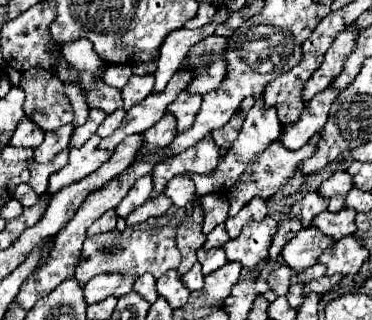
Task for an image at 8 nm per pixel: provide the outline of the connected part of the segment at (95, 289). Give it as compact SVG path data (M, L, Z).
M95 276L83 286L85 302L97 304L107 296L121 298L133 290L133 280L135 278L123 278L123 276Z

